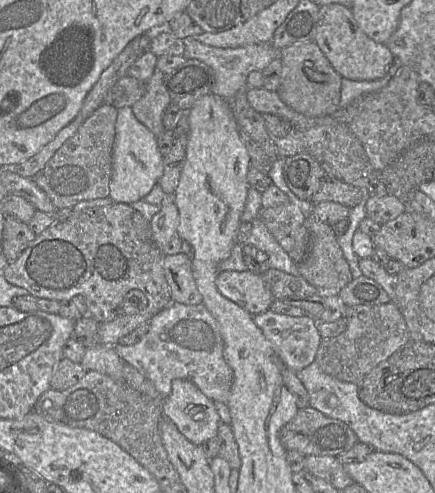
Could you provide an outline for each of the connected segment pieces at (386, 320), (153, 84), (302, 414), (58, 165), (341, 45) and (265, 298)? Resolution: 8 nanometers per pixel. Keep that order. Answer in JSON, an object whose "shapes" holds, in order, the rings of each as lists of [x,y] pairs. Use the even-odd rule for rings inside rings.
{"shapes":[[[[392,302],[347,307],[345,319],[347,329],[337,337],[322,339],[315,359],[323,372],[343,382],[360,384],[376,366],[411,340],[405,319]]],[[[157,68],[146,83],[142,98],[132,105],[137,120],[145,125],[156,137],[165,131],[162,123],[164,110],[171,103],[171,98],[164,85],[165,74]]],[[[309,406],[298,409],[293,419],[281,429],[280,441],[287,451],[297,450],[305,456],[337,457],[351,449],[358,442],[358,438],[346,423],[330,418]]],[[[103,103],[81,124],[76,133],[64,142],[45,167],[31,178],[46,193],[58,210],[70,209],[84,200],[109,197],[117,116],[118,110],[114,106]]],[[[332,3],[319,8],[319,19],[314,42],[342,76],[354,81],[372,81],[383,78],[394,57],[385,44],[370,39],[359,27],[350,8]]],[[[223,271],[216,278],[219,292],[252,315],[267,311],[274,302],[262,275],[246,271]]]]}

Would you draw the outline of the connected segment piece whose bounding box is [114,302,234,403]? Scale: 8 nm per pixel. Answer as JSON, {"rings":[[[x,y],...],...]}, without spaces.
{"rings":[[[172,302],[165,309],[153,316],[149,321],[149,325],[149,331],[136,344],[126,346],[118,343],[114,346],[114,349],[124,363],[132,365],[148,378],[162,398],[170,395],[172,381],[179,378],[194,383],[212,401],[227,403],[231,393],[234,374],[224,359],[224,341],[219,324],[205,305],[203,303],[186,305]]]}

